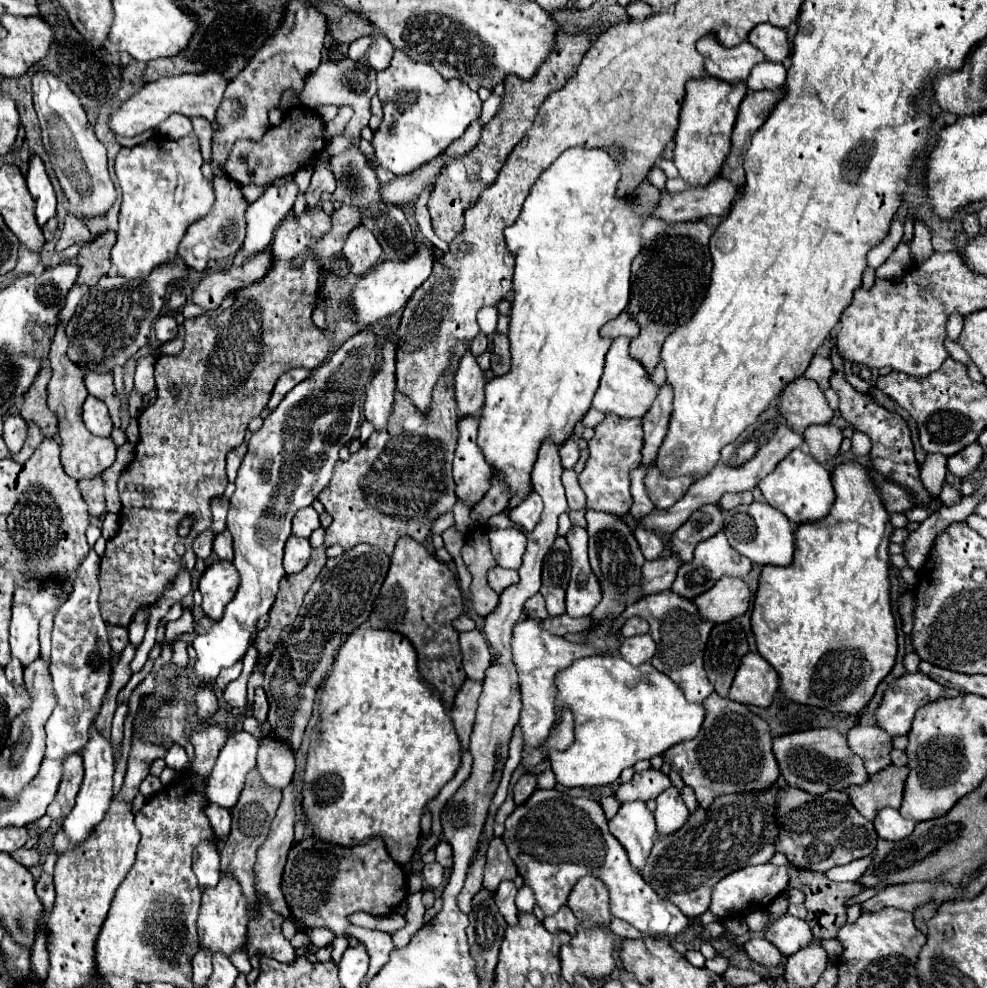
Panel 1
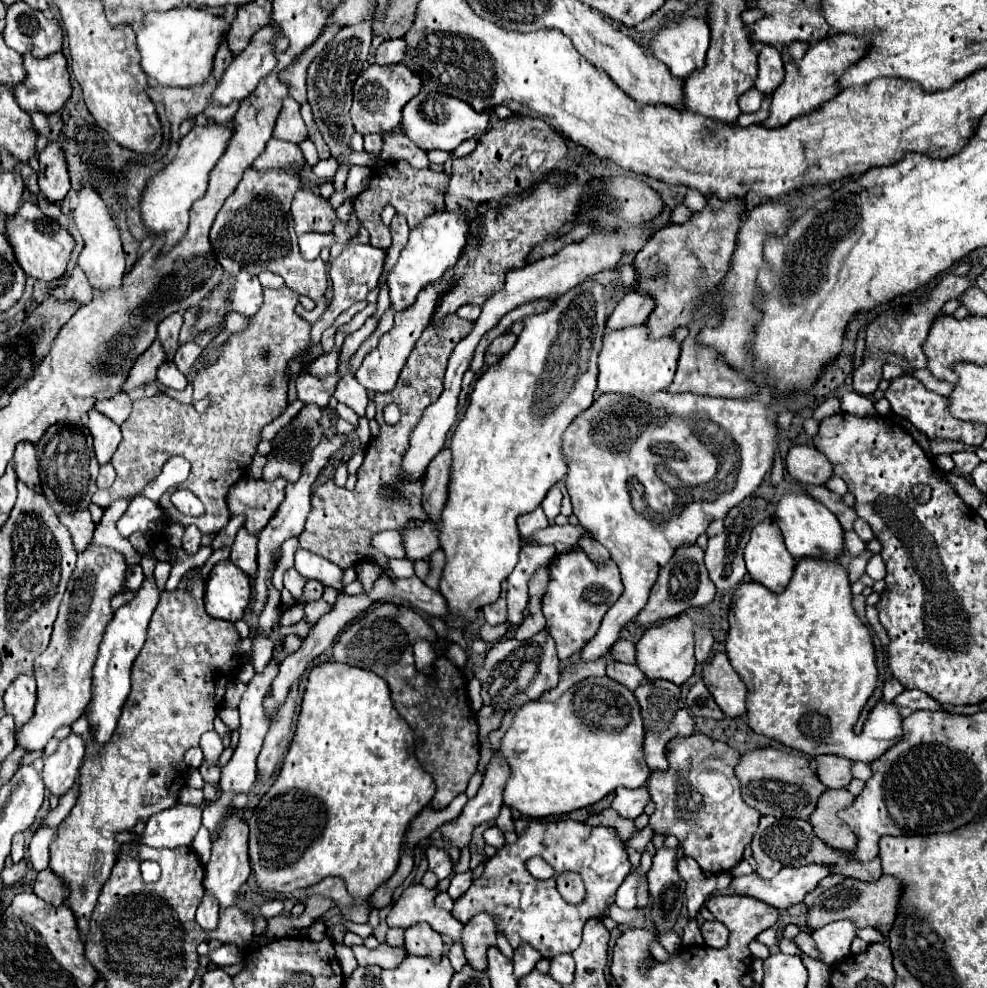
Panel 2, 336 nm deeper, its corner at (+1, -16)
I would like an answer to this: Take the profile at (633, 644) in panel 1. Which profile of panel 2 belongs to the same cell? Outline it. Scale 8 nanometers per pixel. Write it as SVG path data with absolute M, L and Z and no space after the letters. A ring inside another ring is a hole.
M623 662L609 664L607 676L613 678L615 682L627 686L629 690L635 690L645 680L645 674L641 672L641 668L637 668L637 664L623 664Z

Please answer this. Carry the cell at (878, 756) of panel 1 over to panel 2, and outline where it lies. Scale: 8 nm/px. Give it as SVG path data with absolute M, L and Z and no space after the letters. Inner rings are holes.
M823 754L815 758L815 764L817 764L815 772L827 788L847 788L849 782L853 780L853 772L851 772L853 760L849 758L841 758L835 754Z

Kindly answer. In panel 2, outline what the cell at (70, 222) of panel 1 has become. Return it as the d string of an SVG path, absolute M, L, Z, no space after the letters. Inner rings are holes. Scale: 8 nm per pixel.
M75 266L75 270L71 272L71 276L67 278L67 282L63 286L53 288L51 292L57 300L77 300L81 304L87 304L93 298L93 290L87 284L87 276L83 276L83 270L79 266Z

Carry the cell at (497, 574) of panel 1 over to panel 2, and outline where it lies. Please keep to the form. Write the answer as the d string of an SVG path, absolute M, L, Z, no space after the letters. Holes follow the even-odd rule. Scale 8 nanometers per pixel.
M499 598L499 600L495 600L493 604L483 606L483 618L485 618L485 622L489 622L489 624L507 622L507 602L505 602L505 598Z

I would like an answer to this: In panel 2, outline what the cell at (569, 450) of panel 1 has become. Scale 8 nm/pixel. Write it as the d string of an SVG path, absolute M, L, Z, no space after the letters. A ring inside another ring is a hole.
M553 486L553 488L547 492L545 500L541 502L541 508L543 508L543 512L545 512L545 516L547 516L549 520L553 520L553 518L561 512L561 500L563 500L561 490L559 490L557 486Z

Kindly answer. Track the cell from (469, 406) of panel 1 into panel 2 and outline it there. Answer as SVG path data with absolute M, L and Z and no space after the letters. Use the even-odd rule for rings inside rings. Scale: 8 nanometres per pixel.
M445 446L427 466L423 486L423 508L429 520L439 522L441 512L449 496L449 474L451 474L451 448Z

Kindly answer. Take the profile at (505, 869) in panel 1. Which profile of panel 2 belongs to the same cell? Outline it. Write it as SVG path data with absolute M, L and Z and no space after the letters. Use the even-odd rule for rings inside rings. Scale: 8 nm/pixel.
M479 914L473 916L461 934L461 942L465 948L465 956L467 962L477 968L477 970L485 970L487 968L487 948L495 946L495 920L491 920L491 916L487 914Z

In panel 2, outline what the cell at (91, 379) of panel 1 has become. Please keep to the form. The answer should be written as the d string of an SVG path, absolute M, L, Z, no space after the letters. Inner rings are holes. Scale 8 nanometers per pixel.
M119 392L119 396L111 396L111 400L99 400L95 410L109 416L115 424L123 424L131 414L131 400L125 392Z

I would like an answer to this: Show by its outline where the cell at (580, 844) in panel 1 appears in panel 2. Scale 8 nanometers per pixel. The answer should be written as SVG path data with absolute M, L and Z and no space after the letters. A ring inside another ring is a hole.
M523 816L515 820L515 832L519 836L517 842L505 844L493 858L487 860L483 876L475 880L461 898L455 900L451 914L465 924L475 914L487 912L495 916L497 930L507 934L513 948L517 948L521 942L529 942L541 952L543 958L573 952L581 943L585 920L607 916L609 898L631 872L623 842L611 828L591 828L575 820L539 822ZM533 856L541 856L555 870L555 874L561 874L563 870L581 874L587 890L585 900L579 906L571 906L557 892L555 876L549 880L533 878L525 868L525 862Z

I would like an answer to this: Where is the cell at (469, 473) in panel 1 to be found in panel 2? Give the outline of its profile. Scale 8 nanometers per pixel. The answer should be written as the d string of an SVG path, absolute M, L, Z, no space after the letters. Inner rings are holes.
M425 522L421 528L403 532L403 544L407 550L405 558L423 560L423 558L431 556L431 552L441 548L439 534L441 534L441 526L435 522Z

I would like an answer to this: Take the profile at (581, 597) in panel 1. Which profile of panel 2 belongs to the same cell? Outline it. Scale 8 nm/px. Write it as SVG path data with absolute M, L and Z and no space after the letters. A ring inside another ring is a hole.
M573 550L559 554L549 564L549 588L543 596L543 614L551 636L557 642L559 660L567 660L581 652L581 648L595 636L599 630L603 614L617 602L623 594L623 584L615 562L595 566L585 552Z

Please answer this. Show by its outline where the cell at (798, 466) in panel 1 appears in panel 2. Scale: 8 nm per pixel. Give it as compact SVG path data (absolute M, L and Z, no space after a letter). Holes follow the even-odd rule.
M803 490L787 492L781 496L775 508L775 522L781 528L781 534L785 538L785 546L791 552L793 558L803 558L803 556L817 556L817 558L829 558L833 560L843 552L843 528L837 520L837 516L819 504L813 496L807 496Z

